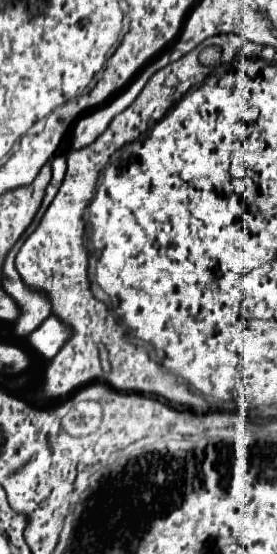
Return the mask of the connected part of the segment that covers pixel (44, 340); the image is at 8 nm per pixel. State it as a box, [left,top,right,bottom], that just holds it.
[27,317,69,359]

